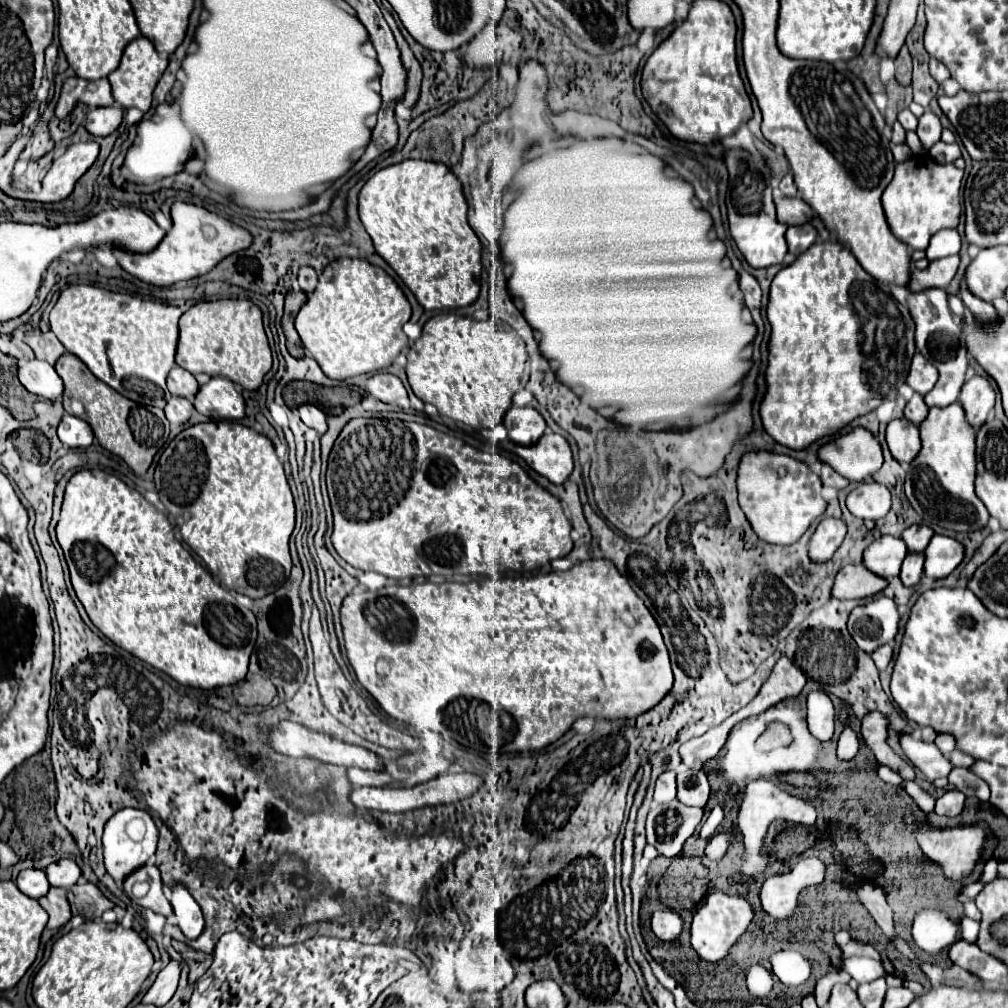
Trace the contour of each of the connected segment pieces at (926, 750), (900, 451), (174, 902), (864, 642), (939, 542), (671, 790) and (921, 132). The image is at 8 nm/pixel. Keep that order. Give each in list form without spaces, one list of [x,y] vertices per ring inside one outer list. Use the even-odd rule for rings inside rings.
[[[904,733],[900,737],[900,747],[904,755],[910,759],[910,763],[916,769],[920,769],[928,781],[946,777],[952,771],[952,763],[938,751],[934,743],[924,743],[922,739],[916,739],[912,733]]]
[[[906,417],[890,421],[886,427],[886,443],[894,459],[898,459],[900,463],[910,463],[920,449],[918,425],[910,423]]]
[[[184,883],[172,885],[170,905],[176,917],[176,925],[188,939],[196,939],[204,929],[204,917],[200,905],[194,901]]]
[[[878,597],[866,607],[856,607],[848,619],[848,631],[856,645],[872,653],[884,643],[894,641],[900,629],[900,613],[892,599]]]
[[[934,535],[930,539],[930,545],[926,547],[926,563],[924,563],[924,575],[934,579],[948,577],[964,559],[964,545],[946,535]]]
[[[664,771],[656,779],[653,799],[662,804],[670,803],[672,799],[676,799],[676,773],[674,771]]]
[[[928,109],[922,117],[920,117],[920,123],[918,123],[918,129],[916,129],[918,137],[920,137],[920,143],[922,147],[926,149],[926,153],[930,151],[930,147],[934,143],[940,141],[940,133],[942,133],[942,125],[940,125],[940,119]]]

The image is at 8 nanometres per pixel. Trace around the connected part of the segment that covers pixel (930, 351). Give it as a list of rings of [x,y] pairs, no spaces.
[[[924,289],[918,293],[910,293],[908,295],[908,309],[910,315],[916,323],[916,349],[932,363],[938,367],[940,371],[940,379],[934,385],[934,389],[924,397],[926,405],[938,405],[938,407],[946,407],[950,403],[954,403],[958,399],[960,387],[964,385],[964,375],[968,369],[968,351],[966,345],[962,341],[962,331],[960,331],[960,323],[954,321],[950,309],[948,309],[948,301],[946,301],[946,291],[944,289]]]

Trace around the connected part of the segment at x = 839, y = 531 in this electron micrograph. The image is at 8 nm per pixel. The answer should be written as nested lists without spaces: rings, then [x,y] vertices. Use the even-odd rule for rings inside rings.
[[[822,519],[808,543],[808,555],[812,561],[826,563],[834,557],[834,551],[842,545],[846,535],[846,523],[842,519]]]

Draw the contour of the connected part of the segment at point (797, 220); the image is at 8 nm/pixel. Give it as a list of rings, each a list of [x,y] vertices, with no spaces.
[[[776,197],[774,203],[776,203],[776,211],[778,211],[778,219],[782,223],[788,223],[788,225],[804,225],[804,223],[810,223],[814,213],[812,209],[808,207],[808,203],[804,203],[800,197],[794,197],[794,201],[786,201],[788,197]]]

